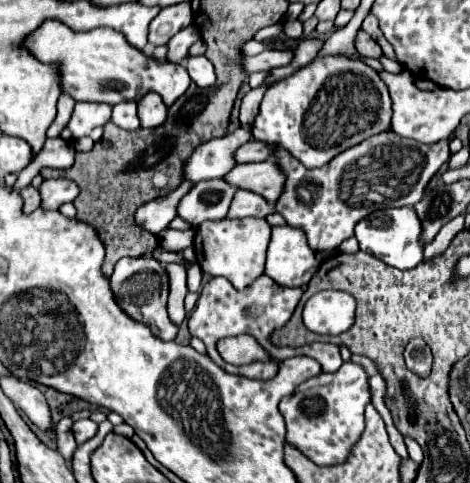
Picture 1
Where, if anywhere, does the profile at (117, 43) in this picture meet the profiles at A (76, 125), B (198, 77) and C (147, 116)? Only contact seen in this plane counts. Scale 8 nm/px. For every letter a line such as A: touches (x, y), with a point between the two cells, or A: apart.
A: touches (96, 101)
B: touches (187, 71)
C: touches (157, 94)

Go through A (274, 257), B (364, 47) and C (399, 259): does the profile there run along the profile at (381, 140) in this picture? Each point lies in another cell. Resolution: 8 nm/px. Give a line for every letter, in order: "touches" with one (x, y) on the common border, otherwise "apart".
A: touches (304, 235)
B: apart
C: touches (378, 210)

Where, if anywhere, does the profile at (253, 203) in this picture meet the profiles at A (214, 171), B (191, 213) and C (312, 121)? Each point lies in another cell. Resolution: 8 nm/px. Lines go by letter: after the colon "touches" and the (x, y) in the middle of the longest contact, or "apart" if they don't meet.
A: apart
B: touches (231, 203)
C: apart

